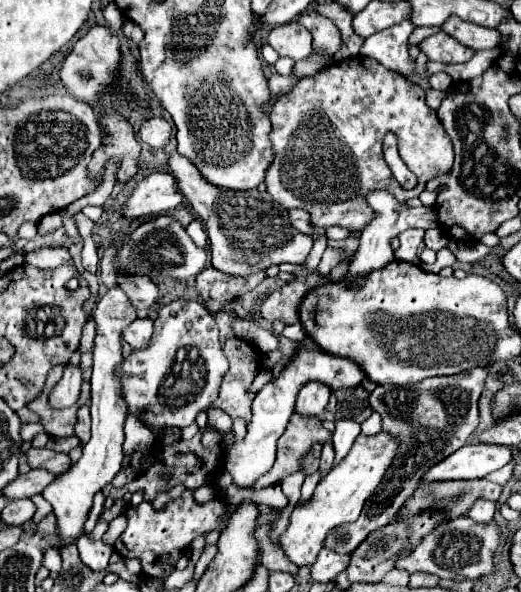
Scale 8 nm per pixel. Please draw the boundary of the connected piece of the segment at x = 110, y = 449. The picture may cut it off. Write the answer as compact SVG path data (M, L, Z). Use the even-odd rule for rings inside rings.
M111 288L101 296L93 310L93 318L97 324L97 336L95 336L95 350L93 350L93 378L91 378L91 440L83 446L81 460L71 466L65 474L61 474L49 488L45 488L43 498L53 506L53 514L57 516L57 536L61 540L65 538L77 538L83 532L83 526L87 522L89 510L93 506L93 496L101 492L109 482L113 482L115 474L121 470L123 462L123 422L125 422L125 404L121 404L119 396L119 380L115 378L115 368L121 364L121 328L125 324L131 324L137 318L137 308L129 304L129 298L121 292L121 288Z

